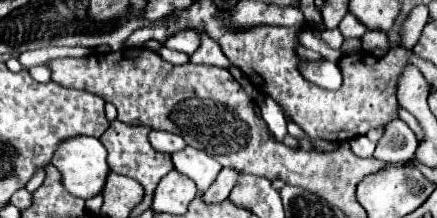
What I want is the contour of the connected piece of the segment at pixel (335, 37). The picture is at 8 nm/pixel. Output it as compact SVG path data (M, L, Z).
M338 28L333 30L325 30L322 33L322 39L332 48L340 50L343 44L344 37L339 32Z

